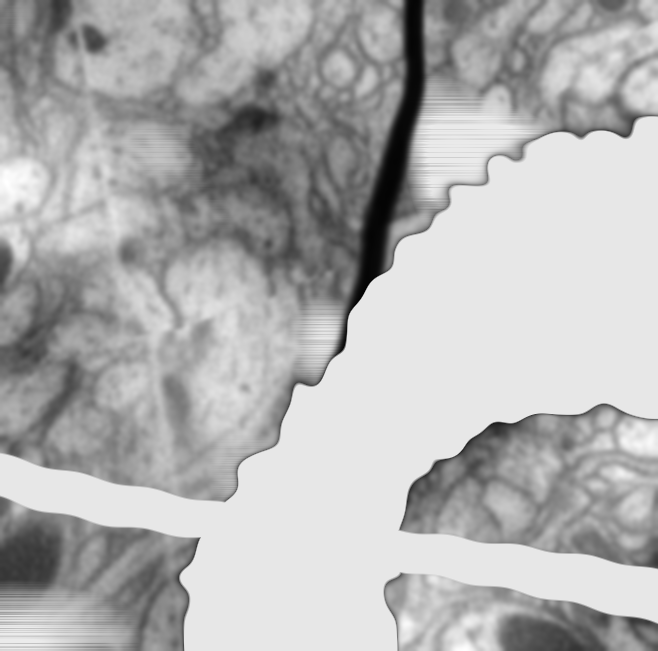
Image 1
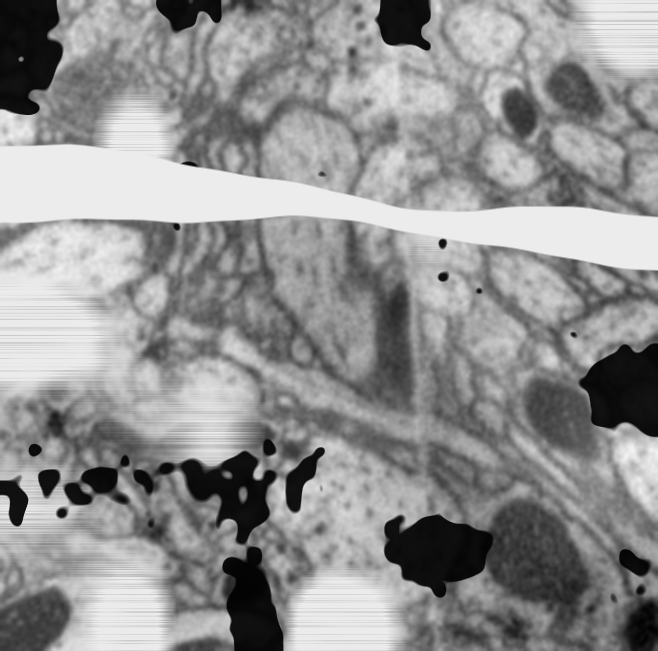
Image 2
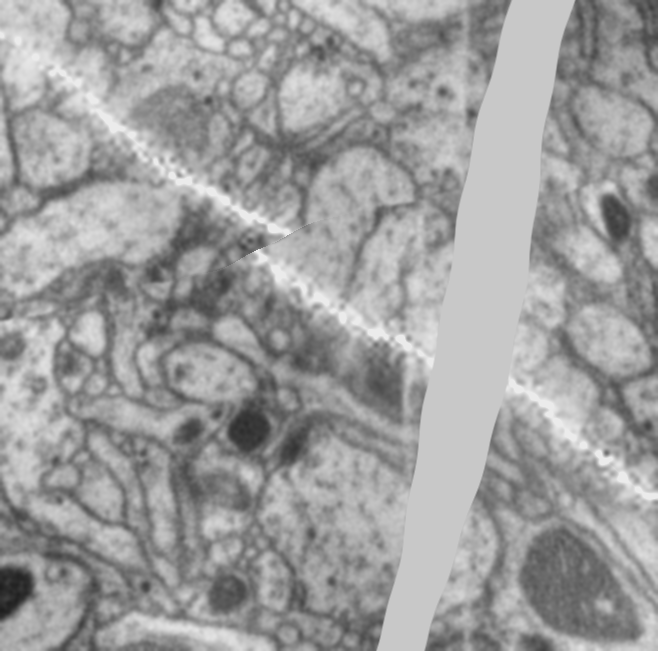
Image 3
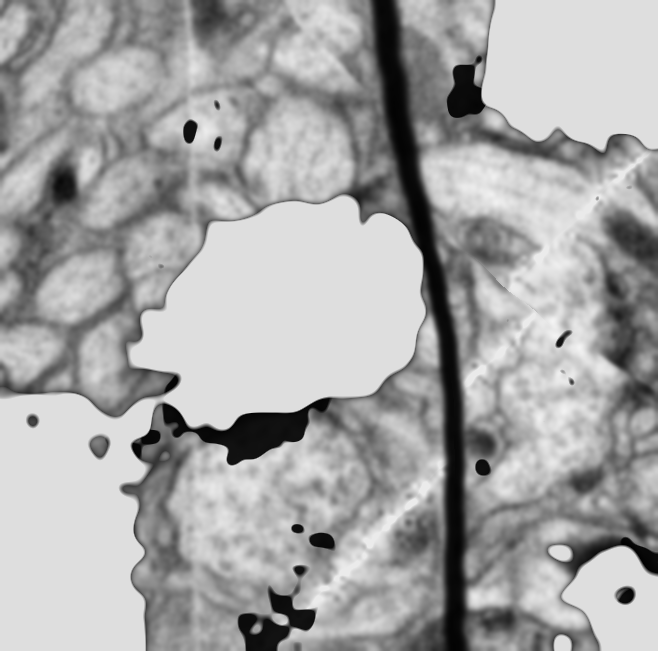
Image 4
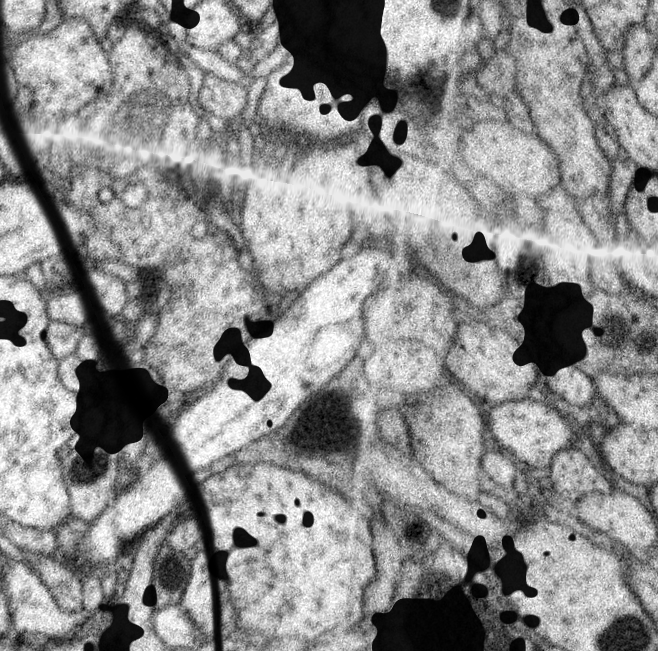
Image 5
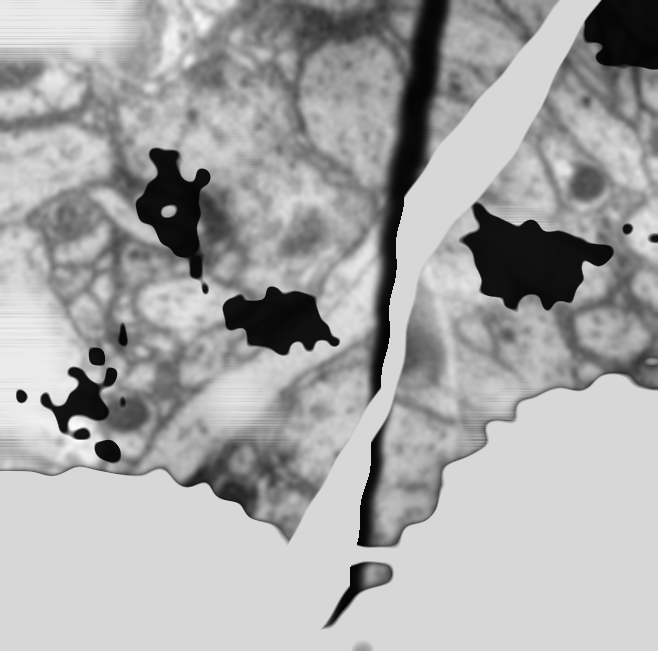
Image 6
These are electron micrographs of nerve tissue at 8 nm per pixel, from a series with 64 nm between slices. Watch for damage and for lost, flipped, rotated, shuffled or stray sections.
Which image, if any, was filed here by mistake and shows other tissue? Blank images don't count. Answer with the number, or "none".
none

